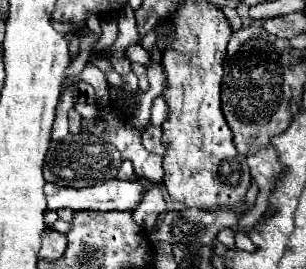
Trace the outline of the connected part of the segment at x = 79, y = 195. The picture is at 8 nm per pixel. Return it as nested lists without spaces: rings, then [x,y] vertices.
[[[109,179],[105,183],[73,189],[61,187],[55,183],[45,185],[47,209],[57,211],[61,207],[69,207],[73,211],[91,209],[91,211],[111,211],[111,209],[135,209],[143,199],[143,185],[137,181],[119,181]]]

